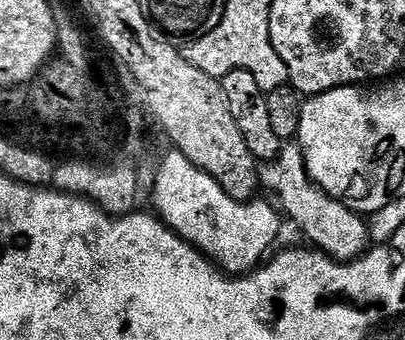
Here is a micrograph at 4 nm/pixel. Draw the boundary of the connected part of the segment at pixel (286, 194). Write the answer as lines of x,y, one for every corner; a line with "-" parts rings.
283,145
282,151
272,163
272,169
278,202
282,205
283,212
298,225
299,232
306,234
307,240
310,241
307,243
313,244
335,262
352,262
366,253
368,243
371,241
367,219
355,210
350,210
343,202
336,201
330,194
324,193
310,179
301,146

